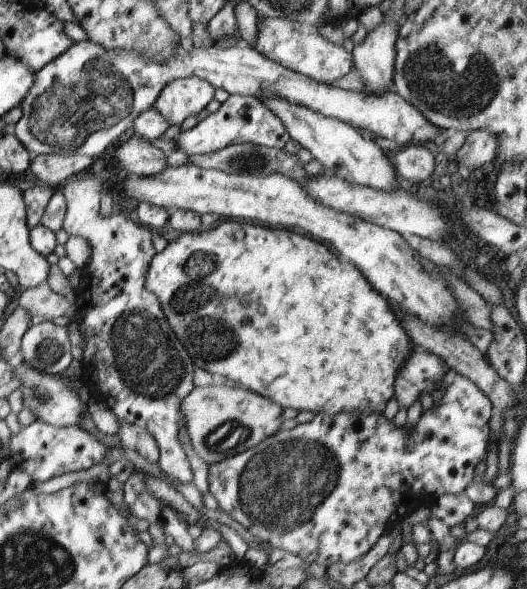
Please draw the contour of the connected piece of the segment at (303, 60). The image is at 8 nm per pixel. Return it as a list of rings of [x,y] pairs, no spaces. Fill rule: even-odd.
[[[257,17],[256,43],[250,45],[254,51],[264,55],[275,64],[291,69],[293,72],[310,77],[314,81],[332,83],[340,79],[353,67],[353,57],[342,46],[334,45],[318,33],[316,26],[289,17]]]

